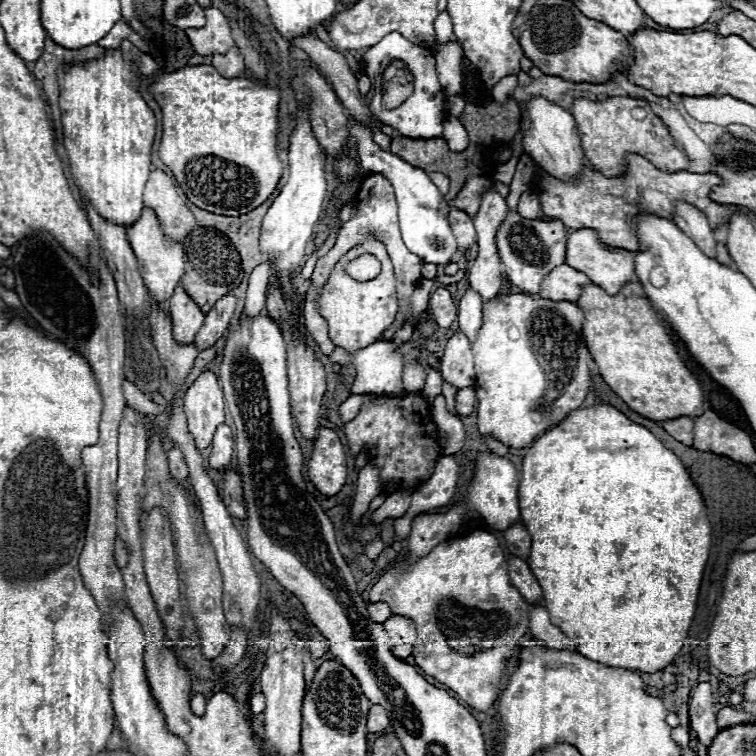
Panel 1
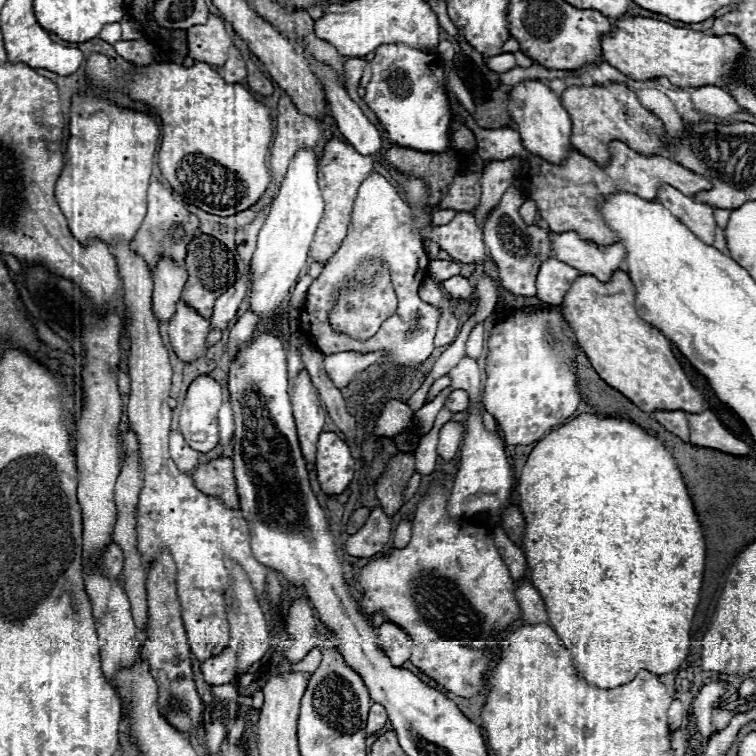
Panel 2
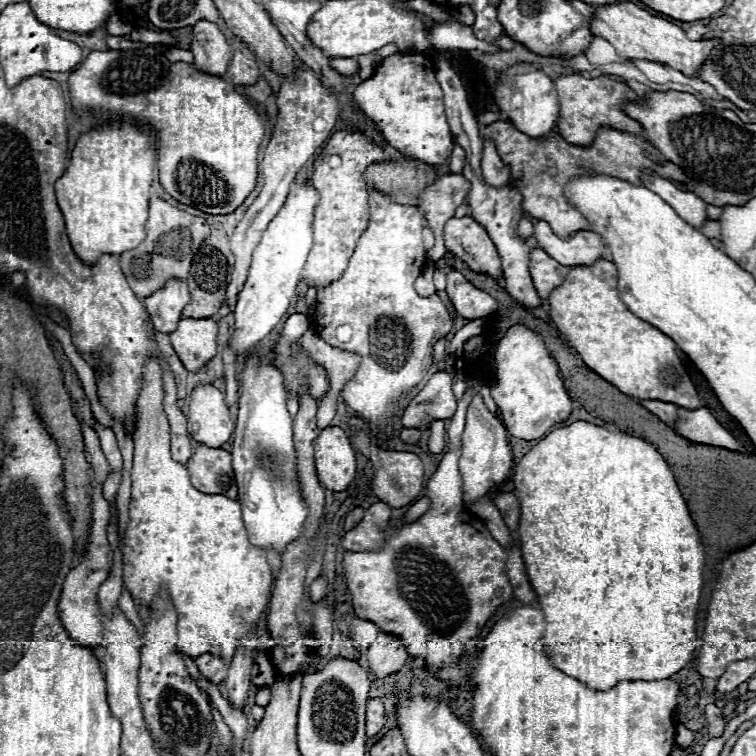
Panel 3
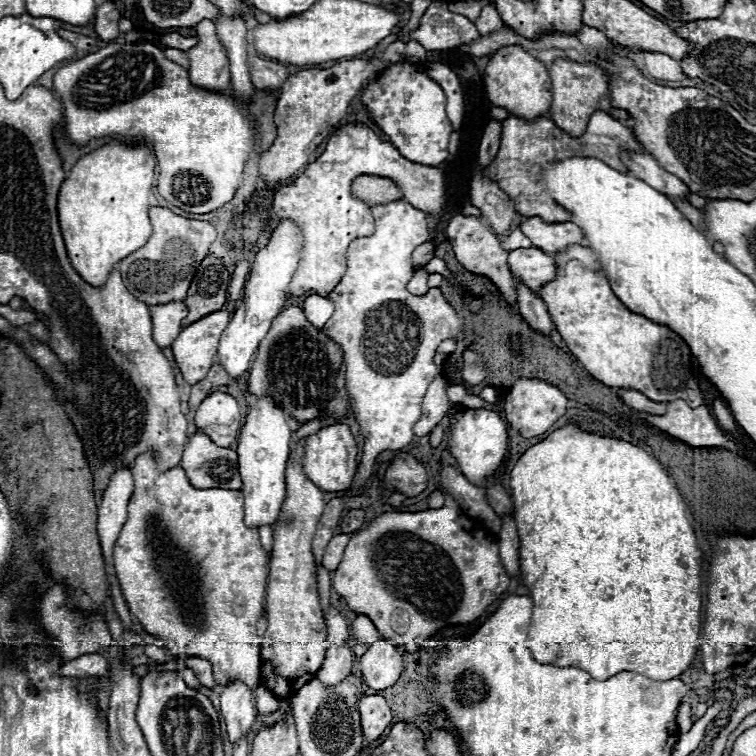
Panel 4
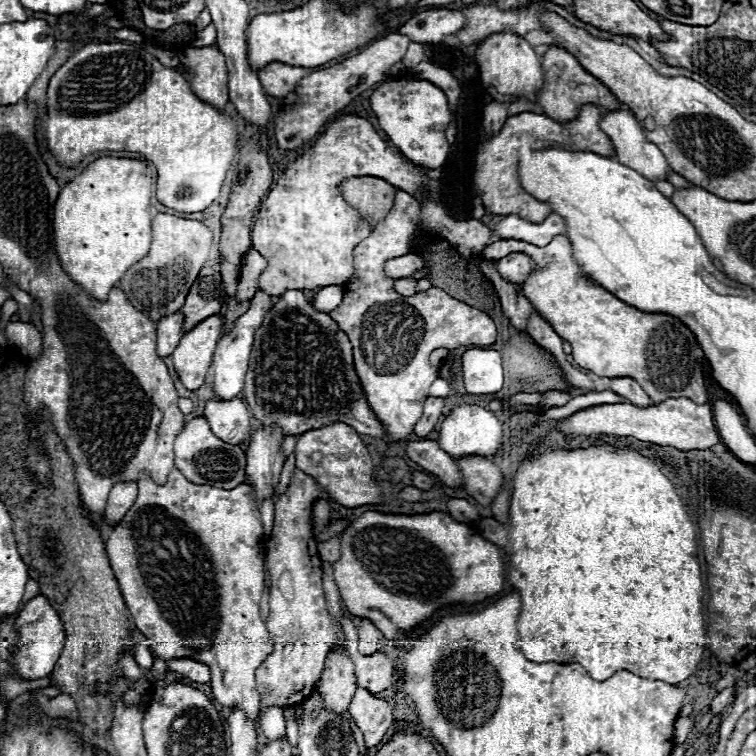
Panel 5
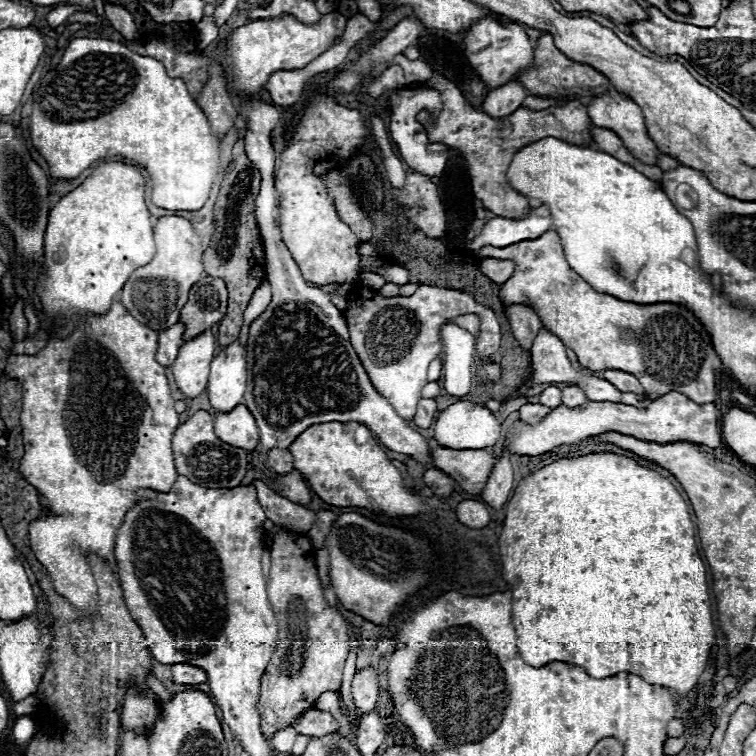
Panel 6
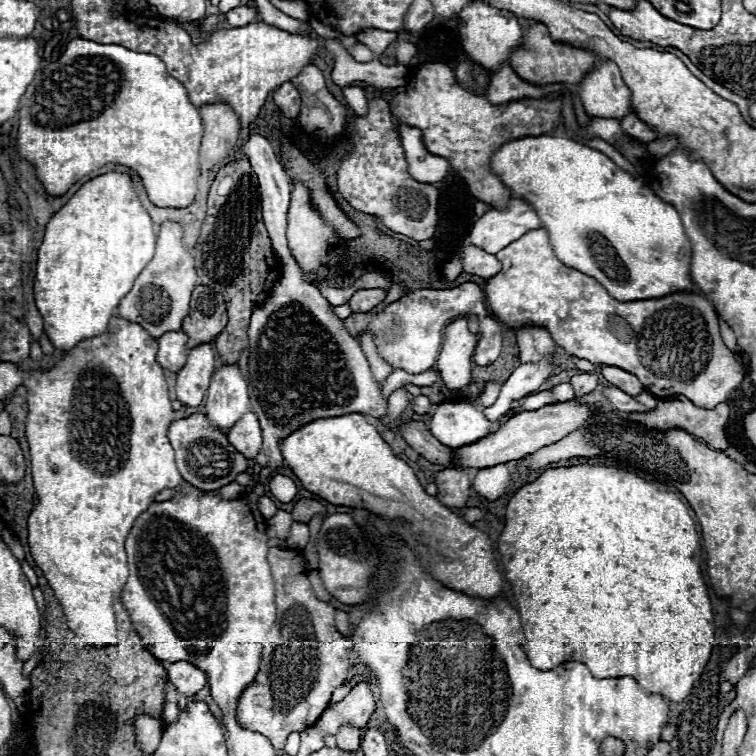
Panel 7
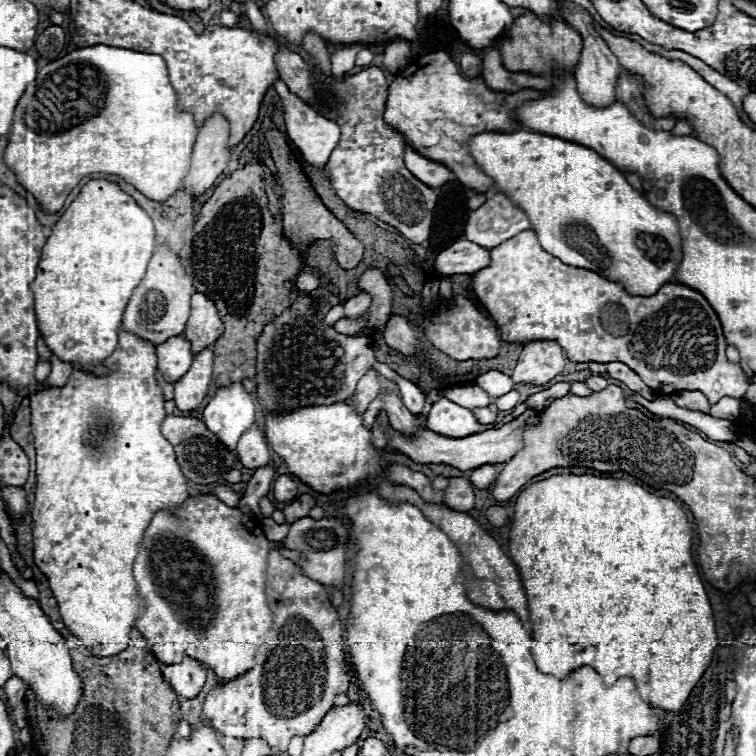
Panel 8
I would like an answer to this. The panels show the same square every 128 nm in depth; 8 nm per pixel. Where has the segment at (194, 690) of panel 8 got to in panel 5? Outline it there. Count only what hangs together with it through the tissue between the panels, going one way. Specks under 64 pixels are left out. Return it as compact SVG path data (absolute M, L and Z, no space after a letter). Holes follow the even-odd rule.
M168 660L166 666L168 666L170 672L178 672L178 674L182 674L184 678L188 678L192 682L200 682L200 684L210 682L208 666L200 664L196 660Z

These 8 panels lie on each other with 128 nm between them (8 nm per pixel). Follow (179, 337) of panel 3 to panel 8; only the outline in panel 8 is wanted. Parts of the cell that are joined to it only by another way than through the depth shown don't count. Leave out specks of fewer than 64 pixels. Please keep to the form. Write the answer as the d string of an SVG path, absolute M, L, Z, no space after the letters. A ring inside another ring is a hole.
M212 350L194 356L190 370L174 384L174 402L180 410L196 410L208 394L212 380Z

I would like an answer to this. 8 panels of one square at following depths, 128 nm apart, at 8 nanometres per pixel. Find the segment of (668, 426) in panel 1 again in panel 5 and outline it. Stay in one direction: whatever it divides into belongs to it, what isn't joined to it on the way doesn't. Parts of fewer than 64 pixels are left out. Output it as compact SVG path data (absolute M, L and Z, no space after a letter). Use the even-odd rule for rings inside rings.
M608 378L606 384L608 384L608 390L624 396L630 404L636 404L636 406L650 406L652 404L652 400L644 392L644 388L632 378Z

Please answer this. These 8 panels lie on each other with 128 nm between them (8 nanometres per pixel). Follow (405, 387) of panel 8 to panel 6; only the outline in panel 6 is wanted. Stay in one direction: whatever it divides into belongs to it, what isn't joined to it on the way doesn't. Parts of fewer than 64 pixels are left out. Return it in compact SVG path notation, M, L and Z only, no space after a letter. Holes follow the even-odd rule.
M422 398L418 402L418 410L416 410L416 416L414 416L416 426L430 428L430 424L434 420L434 414L436 414L436 402L434 402L434 398Z

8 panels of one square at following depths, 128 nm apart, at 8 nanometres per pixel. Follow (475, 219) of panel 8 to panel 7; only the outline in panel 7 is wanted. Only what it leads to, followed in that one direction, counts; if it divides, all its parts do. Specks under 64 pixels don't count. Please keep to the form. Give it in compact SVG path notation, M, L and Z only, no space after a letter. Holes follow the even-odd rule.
M512 198L504 210L490 208L474 222L470 242L490 254L496 254L526 232L538 228L542 228L542 224L534 208L520 198Z

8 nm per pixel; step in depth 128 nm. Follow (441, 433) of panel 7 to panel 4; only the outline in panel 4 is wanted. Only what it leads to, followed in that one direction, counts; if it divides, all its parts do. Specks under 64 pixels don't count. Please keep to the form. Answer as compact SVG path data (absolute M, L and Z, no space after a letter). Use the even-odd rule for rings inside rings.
M466 410L446 432L446 448L456 458L460 472L472 482L482 484L484 478L488 478L502 462L506 450L508 450L508 432L506 422L490 410Z

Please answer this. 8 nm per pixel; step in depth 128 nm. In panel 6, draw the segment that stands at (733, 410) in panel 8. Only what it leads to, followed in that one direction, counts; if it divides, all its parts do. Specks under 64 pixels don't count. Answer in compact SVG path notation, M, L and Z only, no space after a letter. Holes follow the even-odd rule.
M668 392L660 398L656 398L646 410L616 404L616 402L584 402L580 408L564 408L558 406L550 410L538 424L526 424L520 418L508 426L508 434L512 432L512 440L508 444L510 454L518 456L540 456L546 454L562 444L578 444L590 436L602 434L602 432L618 432L636 436L640 440L652 440L652 442L694 442L704 444L708 448L720 448L722 446L722 428L720 428L720 412L714 404L698 406L690 398L686 398L680 392Z

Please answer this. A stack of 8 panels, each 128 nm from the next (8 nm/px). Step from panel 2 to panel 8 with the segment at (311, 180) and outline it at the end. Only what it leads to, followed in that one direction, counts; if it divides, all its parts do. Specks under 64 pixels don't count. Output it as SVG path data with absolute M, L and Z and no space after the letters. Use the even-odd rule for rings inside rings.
M240 382L220 388L204 408L204 422L210 432L232 452L238 438L248 432L256 422L254 398L242 388Z

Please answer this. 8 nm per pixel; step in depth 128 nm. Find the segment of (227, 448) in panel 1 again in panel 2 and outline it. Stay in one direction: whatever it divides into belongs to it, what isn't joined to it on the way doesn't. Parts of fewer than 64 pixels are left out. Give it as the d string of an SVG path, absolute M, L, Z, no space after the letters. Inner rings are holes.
M226 400L220 408L218 414L218 424L220 424L220 444L228 446L232 434L234 434L234 418L232 418L232 404L230 400Z

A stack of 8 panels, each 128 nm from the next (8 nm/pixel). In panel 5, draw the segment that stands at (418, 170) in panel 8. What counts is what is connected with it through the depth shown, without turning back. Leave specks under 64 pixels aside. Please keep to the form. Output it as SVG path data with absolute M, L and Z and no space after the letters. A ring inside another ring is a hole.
M408 74L388 80L370 96L372 110L378 116L382 130L390 136L394 146L420 168L440 168L450 152L450 144L444 130L450 122L450 110L446 94L426 80L412 80Z

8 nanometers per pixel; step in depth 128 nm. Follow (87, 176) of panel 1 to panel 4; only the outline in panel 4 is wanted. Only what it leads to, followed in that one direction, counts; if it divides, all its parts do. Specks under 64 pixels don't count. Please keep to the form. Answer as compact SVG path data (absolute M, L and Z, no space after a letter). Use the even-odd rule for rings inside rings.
M110 142L90 152L88 156L82 156L72 168L70 176L62 182L58 196L58 220L62 238L72 268L88 284L104 286L114 266L148 242L152 234L152 226L148 220L152 188L154 188L154 152L142 144L126 146L122 142Z

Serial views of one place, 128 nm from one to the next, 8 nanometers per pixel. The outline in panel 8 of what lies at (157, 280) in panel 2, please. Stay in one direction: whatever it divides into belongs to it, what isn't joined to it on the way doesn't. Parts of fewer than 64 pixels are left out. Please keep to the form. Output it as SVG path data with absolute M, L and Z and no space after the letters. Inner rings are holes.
M174 336L168 338L164 344L158 344L156 354L158 354L158 372L170 384L180 380L194 360L194 354L190 352L190 342L184 340L182 336Z

